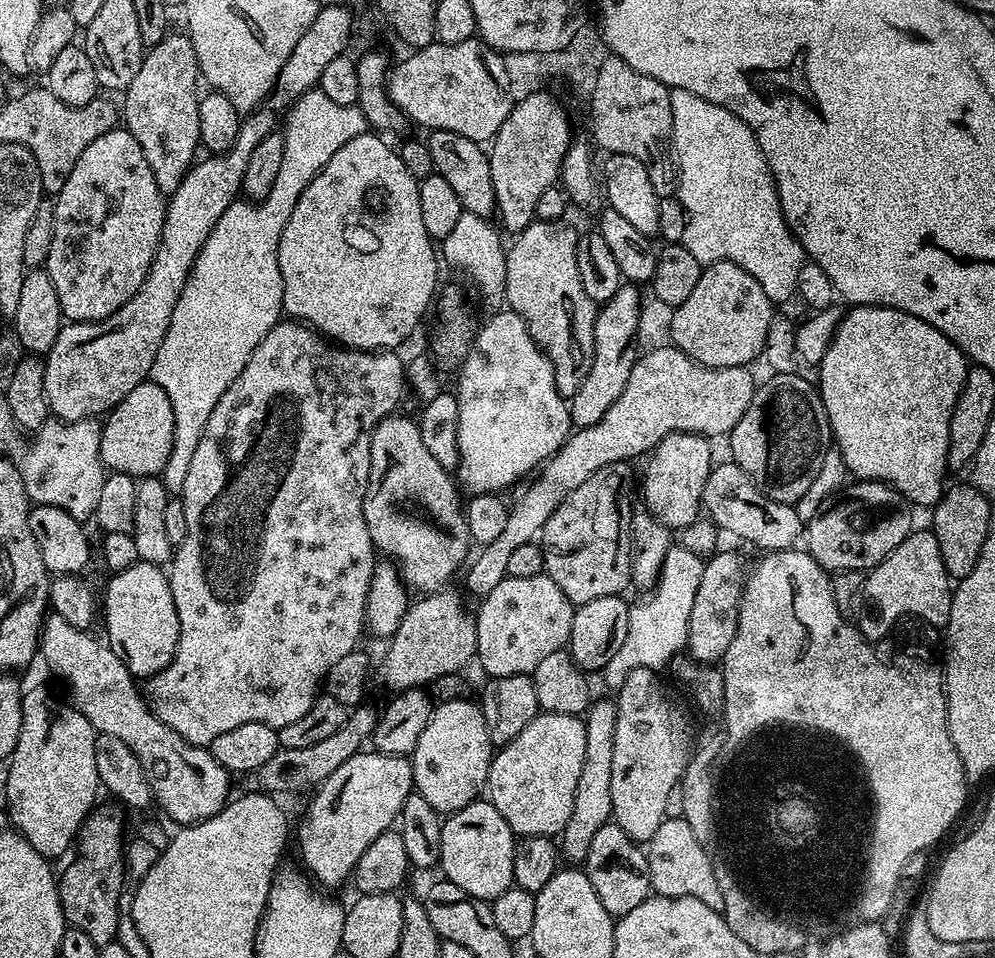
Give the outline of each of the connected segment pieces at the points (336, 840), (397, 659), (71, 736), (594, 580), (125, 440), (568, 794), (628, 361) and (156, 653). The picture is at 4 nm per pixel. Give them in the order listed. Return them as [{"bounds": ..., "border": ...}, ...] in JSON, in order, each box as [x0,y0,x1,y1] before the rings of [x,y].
[{"bounds":[295,750,413,889],"border":[[[362,750],[354,758],[346,758],[311,793],[312,801],[300,820],[300,829],[295,829],[303,871],[325,889],[342,883],[347,876],[349,879],[358,858],[366,854],[366,846],[399,821],[402,806],[413,792],[412,762],[408,756]]]},{"bounds":[378,586,476,693],"border":[[[445,586],[439,592],[419,597],[420,601],[409,603],[398,630],[387,641],[384,661],[379,661],[378,676],[393,693],[405,688],[428,686],[433,680],[446,674],[463,673],[467,664],[476,656],[476,622],[471,611],[464,609],[465,597]]]},{"bounds":[4,688,102,858],"border":[[[32,688],[29,692],[27,689],[21,695],[22,730],[18,734],[18,746],[14,746],[7,761],[8,777],[4,780],[4,796],[9,804],[6,811],[16,831],[24,835],[38,854],[49,858],[73,847],[84,819],[97,807],[96,791],[99,793],[102,788],[98,765],[94,763],[94,742],[98,733],[75,706],[64,700],[59,700],[48,688]]]},{"bounds":[538,460,632,606],"border":[[[619,460],[613,464],[602,466],[594,474],[590,474],[586,478],[586,482],[582,482],[582,486],[578,486],[569,494],[560,505],[554,510],[554,514],[550,514],[550,518],[546,518],[544,529],[540,532],[538,543],[540,548],[544,551],[544,572],[556,583],[558,590],[562,590],[562,594],[566,594],[568,601],[573,606],[579,606],[586,602],[594,602],[594,598],[606,598],[607,596],[621,595],[625,590],[624,587],[629,587],[632,575],[630,574],[630,522],[632,517],[630,515],[630,508],[627,508],[624,503],[628,500],[628,495],[632,492],[632,467],[631,463]]]},{"bounds":[100,382,174,478],"border":[[[151,382],[134,386],[134,390],[130,390],[130,394],[126,394],[126,398],[122,398],[122,402],[103,417],[100,453],[105,469],[126,472],[133,478],[160,476],[166,466],[166,458],[170,458],[170,446],[174,446],[174,410],[162,386]]]},{"bounds":[486,712,586,837],"border":[[[557,712],[537,714],[518,738],[493,755],[486,785],[487,799],[506,818],[517,837],[559,837],[566,822],[570,822],[570,810],[574,810],[582,758],[586,758],[586,730],[580,716]]]},{"bounds":[568,282,642,428],"border":[[[631,282],[621,283],[620,288],[605,304],[599,305],[594,322],[594,358],[582,386],[568,400],[568,413],[576,428],[594,426],[614,402],[618,402],[618,394],[626,387],[626,378],[630,378],[630,370],[634,363],[632,347],[636,348],[639,322],[639,310],[642,301],[641,289]]]},{"bounds":[102,562,180,678],"border":[[[137,562],[121,572],[112,572],[108,577],[110,578],[104,588],[104,596],[102,592],[102,624],[104,620],[104,628],[108,631],[106,643],[114,650],[114,654],[124,658],[124,665],[132,671],[133,676],[137,678],[156,676],[172,661],[180,637],[178,610],[174,610],[174,598],[165,569],[158,564]]]}]

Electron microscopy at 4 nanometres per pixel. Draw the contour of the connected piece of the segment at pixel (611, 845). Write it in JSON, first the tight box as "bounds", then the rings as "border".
{"bounds":[582,822,650,918],"border":[[[614,822],[604,824],[602,830],[594,834],[582,868],[590,878],[590,886],[594,886],[594,894],[598,894],[598,902],[602,902],[614,918],[630,914],[634,906],[642,906],[644,899],[650,895],[645,849]]]}

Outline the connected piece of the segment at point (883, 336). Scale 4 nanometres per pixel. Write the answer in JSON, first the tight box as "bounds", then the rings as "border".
{"bounds":[818,304,970,510],"border":[[[857,304],[849,307],[840,318],[840,325],[836,328],[834,338],[826,350],[826,354],[820,360],[818,371],[820,371],[820,380],[818,379],[818,391],[824,409],[828,415],[828,425],[832,428],[832,439],[835,447],[840,447],[840,456],[844,459],[844,464],[853,472],[857,481],[861,480],[883,480],[886,484],[891,484],[900,493],[909,505],[917,509],[925,508],[931,510],[935,508],[936,503],[946,491],[944,484],[944,475],[950,472],[948,466],[948,443],[950,442],[950,414],[954,414],[954,402],[958,402],[958,394],[962,390],[962,382],[966,378],[970,364],[966,359],[963,350],[946,334],[942,334],[934,326],[930,326],[922,318],[914,314],[906,314],[897,308],[887,308],[886,306],[874,306],[873,304]]]}

